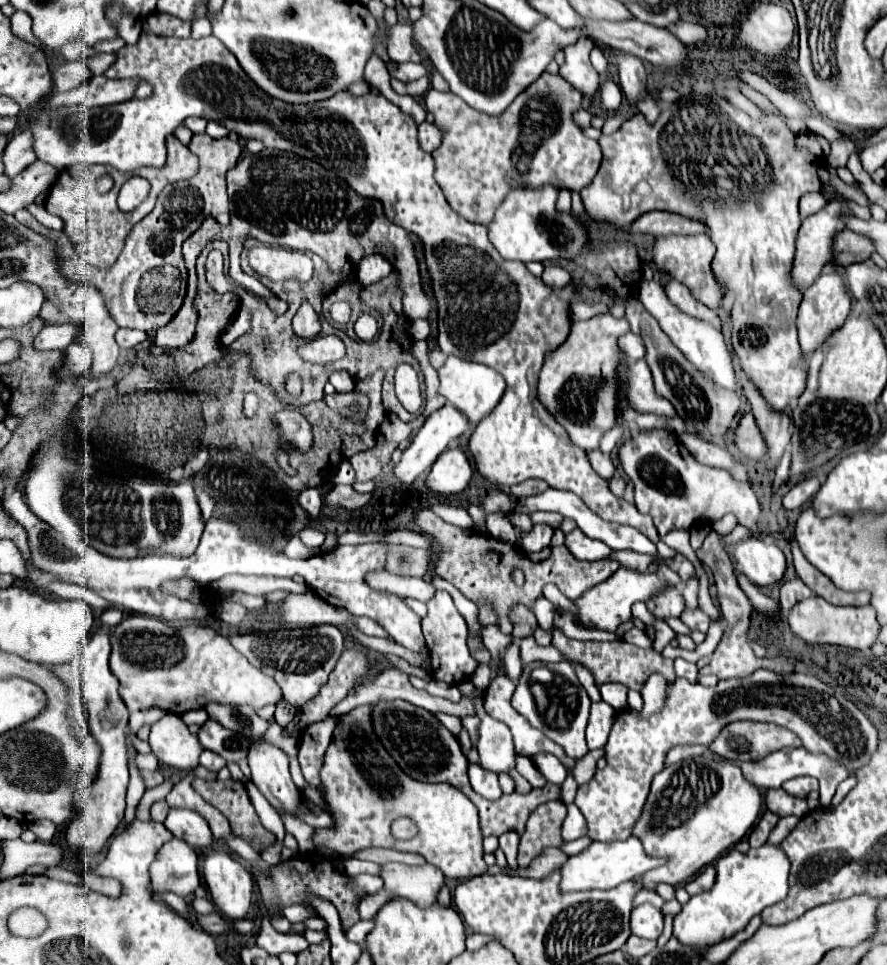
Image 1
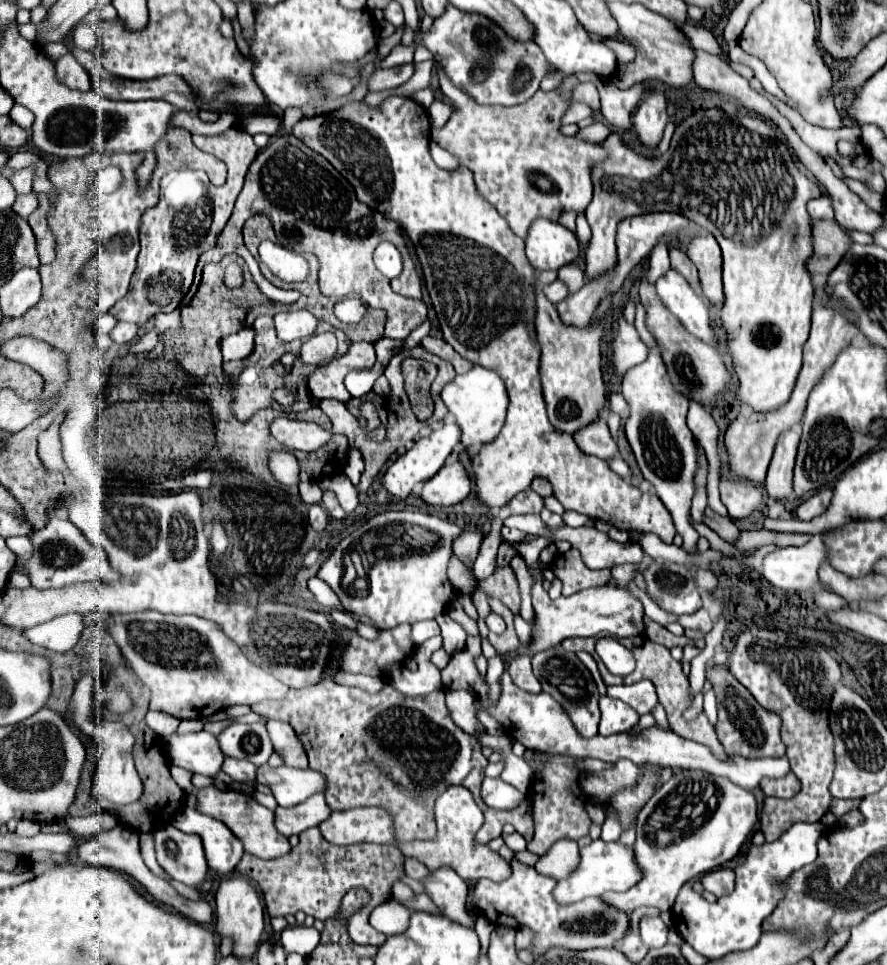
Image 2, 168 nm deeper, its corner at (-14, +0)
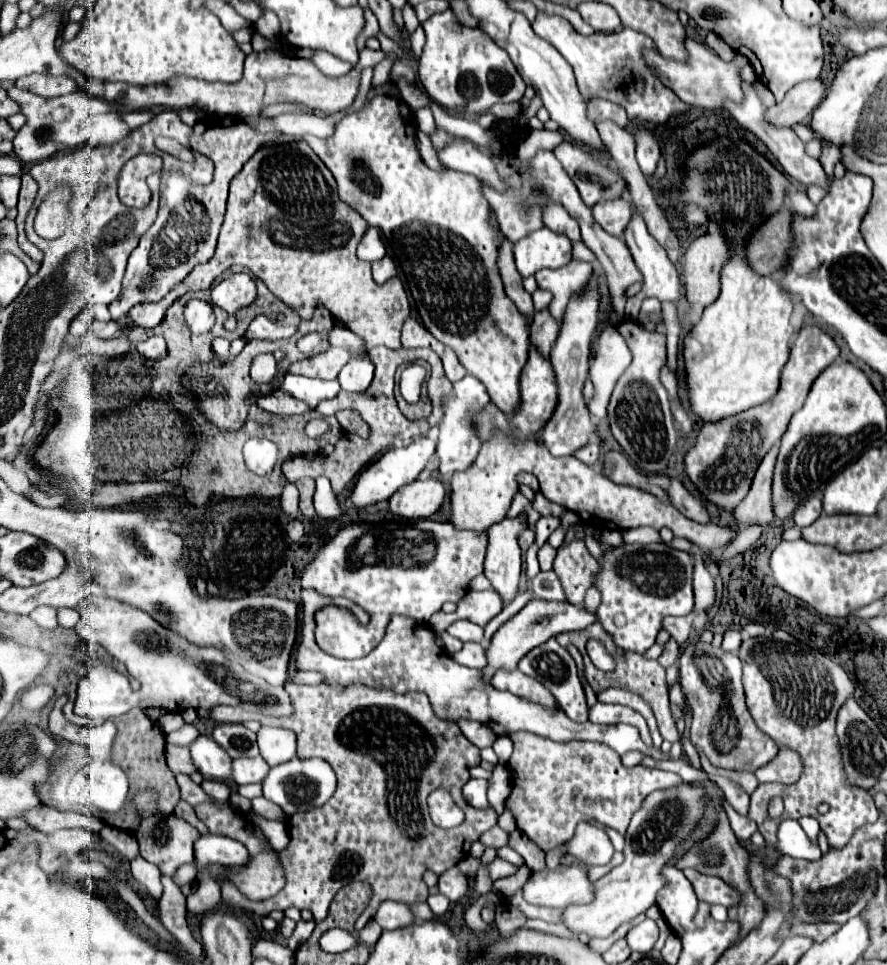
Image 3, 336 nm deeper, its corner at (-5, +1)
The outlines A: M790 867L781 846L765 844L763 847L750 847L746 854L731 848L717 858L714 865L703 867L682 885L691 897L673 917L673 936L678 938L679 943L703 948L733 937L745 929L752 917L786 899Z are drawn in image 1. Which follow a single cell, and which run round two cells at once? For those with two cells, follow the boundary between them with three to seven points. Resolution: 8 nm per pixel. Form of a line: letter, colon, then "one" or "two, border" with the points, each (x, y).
A: two, border (714, 865), (715, 878), (713, 884), (708, 890), (691, 896)

